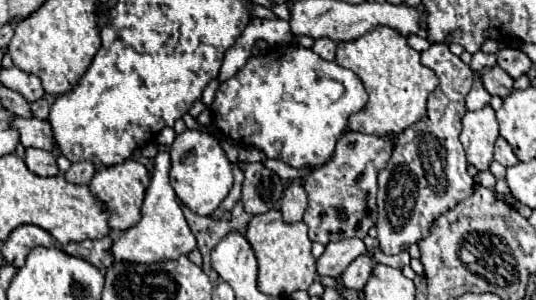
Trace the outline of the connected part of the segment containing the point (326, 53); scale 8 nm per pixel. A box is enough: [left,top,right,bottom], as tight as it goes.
[313,38,337,62]

